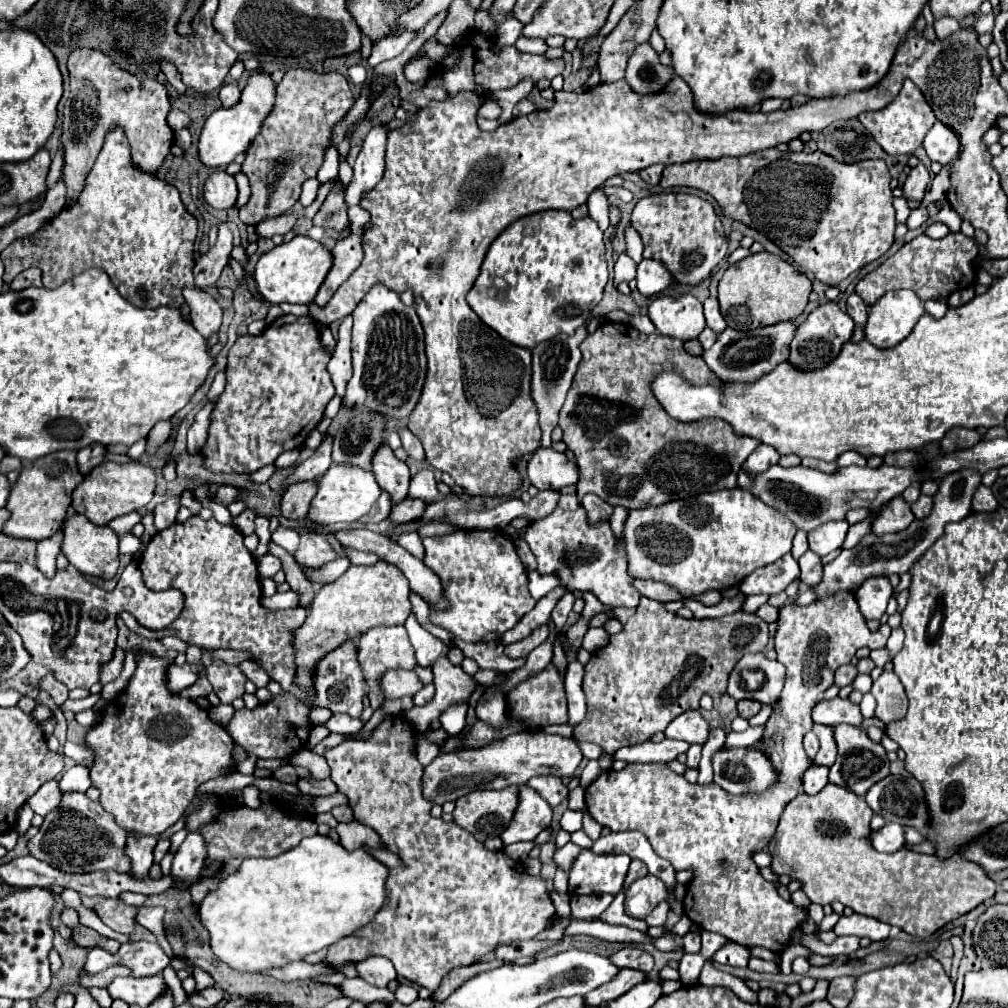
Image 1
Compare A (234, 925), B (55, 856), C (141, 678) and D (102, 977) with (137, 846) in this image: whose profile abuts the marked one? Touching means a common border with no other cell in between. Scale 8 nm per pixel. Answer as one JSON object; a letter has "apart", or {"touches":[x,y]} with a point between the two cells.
{"A":"apart","B":{"touches":[126,853]},"C":{"touches":[143,833]},"D":"apart"}

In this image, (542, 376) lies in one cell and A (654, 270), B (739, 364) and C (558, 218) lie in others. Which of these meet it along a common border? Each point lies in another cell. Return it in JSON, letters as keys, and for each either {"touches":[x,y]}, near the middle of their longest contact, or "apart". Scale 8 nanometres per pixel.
{"A":"apart","B":"apart","C":{"touches":[556,335]}}

